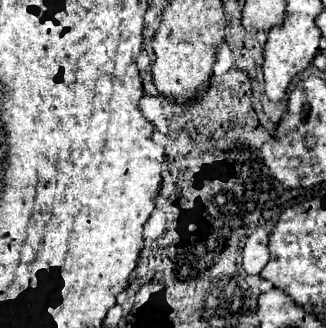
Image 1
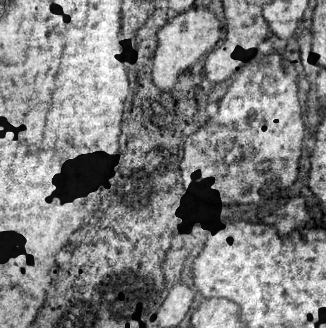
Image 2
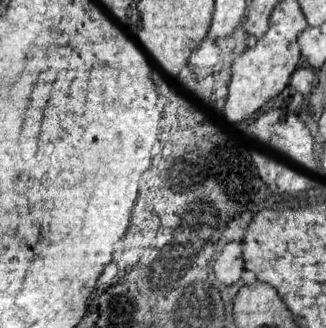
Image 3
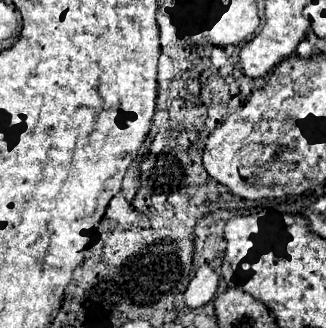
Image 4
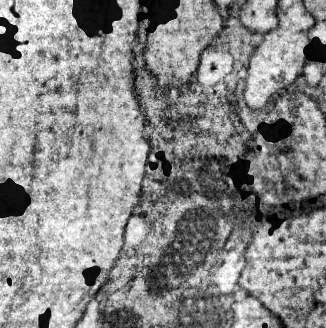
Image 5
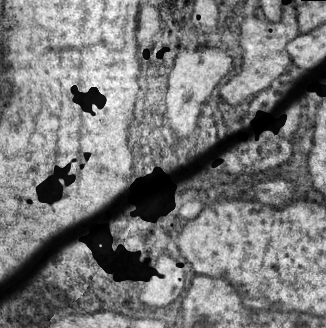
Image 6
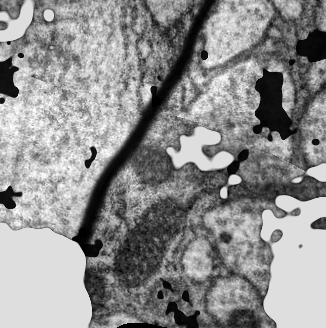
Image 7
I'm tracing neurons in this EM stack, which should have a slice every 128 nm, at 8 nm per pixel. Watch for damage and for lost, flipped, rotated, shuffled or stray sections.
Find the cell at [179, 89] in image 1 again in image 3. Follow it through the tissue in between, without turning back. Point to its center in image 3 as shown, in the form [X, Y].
[175, 14]

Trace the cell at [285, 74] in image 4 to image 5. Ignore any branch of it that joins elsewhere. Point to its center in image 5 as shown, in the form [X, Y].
[291, 160]

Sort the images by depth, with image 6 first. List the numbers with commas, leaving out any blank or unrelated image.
6, 2, 4, 7, 3, 5, 1

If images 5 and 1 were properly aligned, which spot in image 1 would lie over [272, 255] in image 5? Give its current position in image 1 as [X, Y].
[291, 241]

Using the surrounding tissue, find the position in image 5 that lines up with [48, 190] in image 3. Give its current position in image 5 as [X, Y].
[41, 200]

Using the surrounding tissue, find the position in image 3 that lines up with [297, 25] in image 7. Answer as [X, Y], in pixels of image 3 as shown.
[319, 66]

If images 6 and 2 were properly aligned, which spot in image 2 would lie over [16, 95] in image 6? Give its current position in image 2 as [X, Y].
[0, 80]

